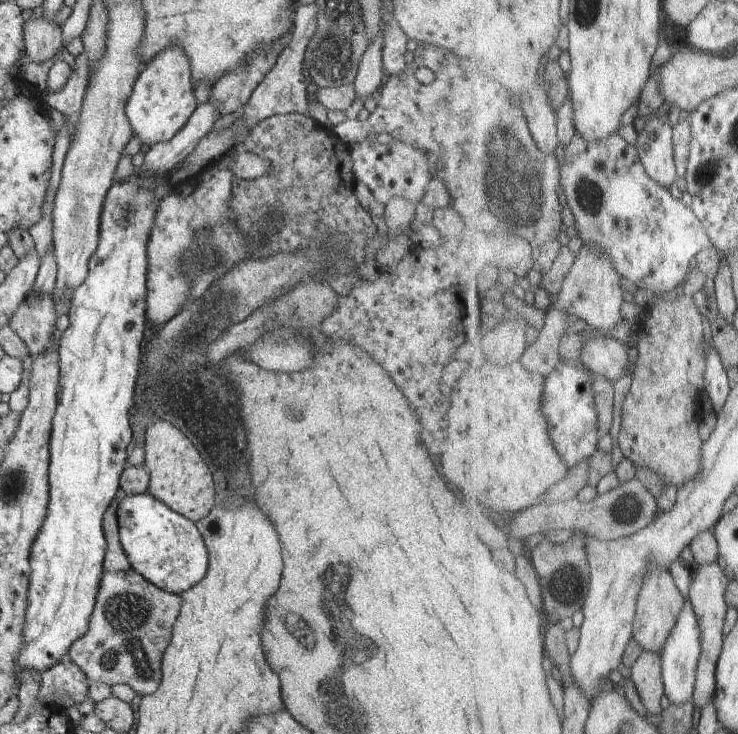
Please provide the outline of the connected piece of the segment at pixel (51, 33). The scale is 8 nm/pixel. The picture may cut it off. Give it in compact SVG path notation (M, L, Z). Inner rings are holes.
M38 12L23 24L23 39L28 61L47 61L63 44L61 26Z

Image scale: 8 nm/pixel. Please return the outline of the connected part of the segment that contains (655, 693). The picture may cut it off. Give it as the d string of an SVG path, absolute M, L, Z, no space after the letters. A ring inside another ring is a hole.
M645 650L632 668L632 680L646 707L653 714L664 712L662 700L667 696L664 672L664 652Z

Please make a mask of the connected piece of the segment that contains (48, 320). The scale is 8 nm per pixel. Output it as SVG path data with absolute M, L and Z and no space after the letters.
M51 293L28 294L10 317L12 330L26 343L29 354L36 358L53 344L57 314Z

